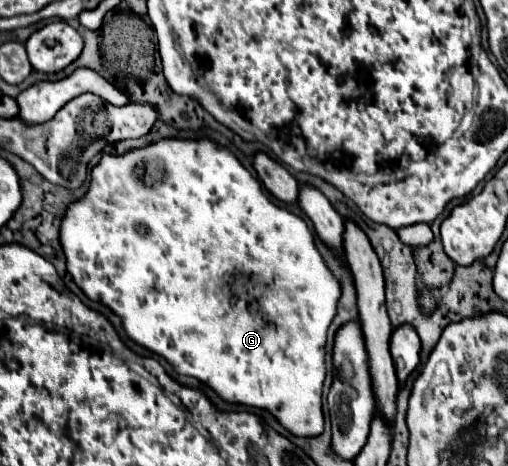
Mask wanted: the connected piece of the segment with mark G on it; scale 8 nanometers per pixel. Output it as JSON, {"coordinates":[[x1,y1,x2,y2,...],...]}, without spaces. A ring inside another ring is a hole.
{"coordinates":[[161,139,159,143,133,149,125,155,103,155,99,165,95,165,91,171,91,187,87,195,77,203,69,205,65,213,65,219,61,223,61,245,73,281,91,301,101,301,103,305,109,305,111,311,123,319,123,327,135,343,165,357,181,375,195,377,201,383,209,385,221,399,229,403,243,403,271,411,281,421,281,425,287,427,293,435,315,437,323,431,321,389,325,381,325,335,331,319,335,317,341,287,339,281,325,267,313,243,313,235,307,223,301,217,289,213,287,209,281,209,275,203,271,203,263,193,259,181,251,177,251,173,237,161,237,157,231,151,217,147,209,139,199,139,199,141],[235,273,245,273,251,279,251,283,245,285,243,290,251,303,263,307,263,313,259,311,251,313,247,307,249,303,237,299,233,291,228,289]]}

